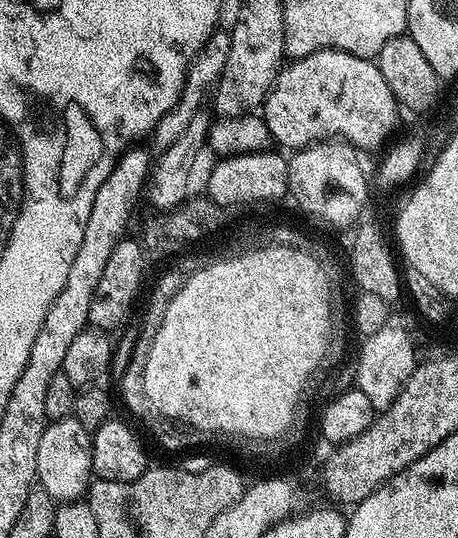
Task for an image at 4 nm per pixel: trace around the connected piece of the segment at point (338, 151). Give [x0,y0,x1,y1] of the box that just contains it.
[287,140,364,224]

